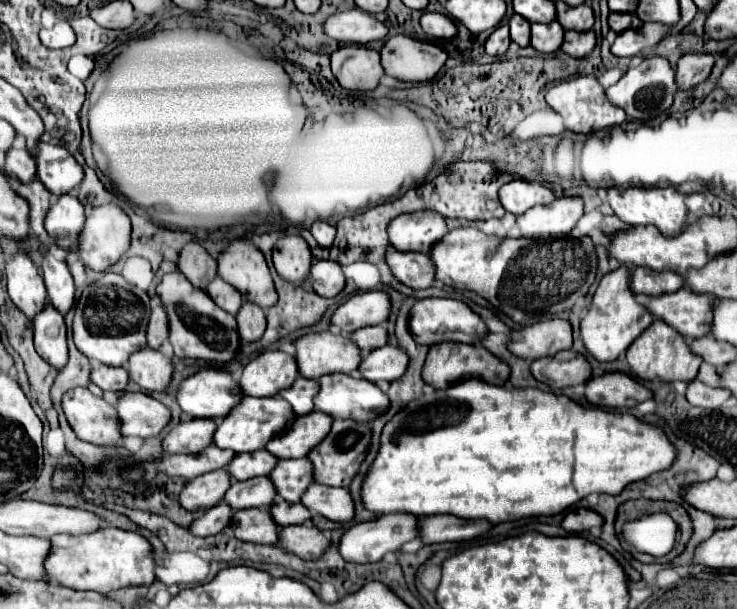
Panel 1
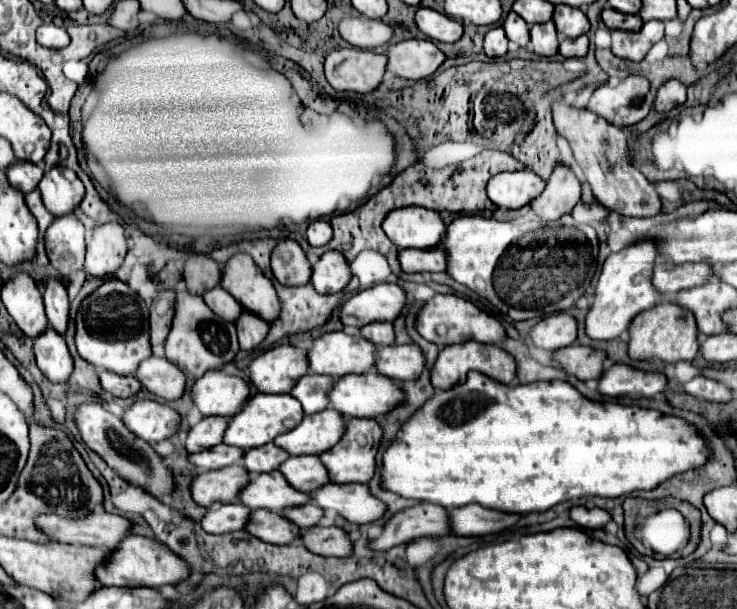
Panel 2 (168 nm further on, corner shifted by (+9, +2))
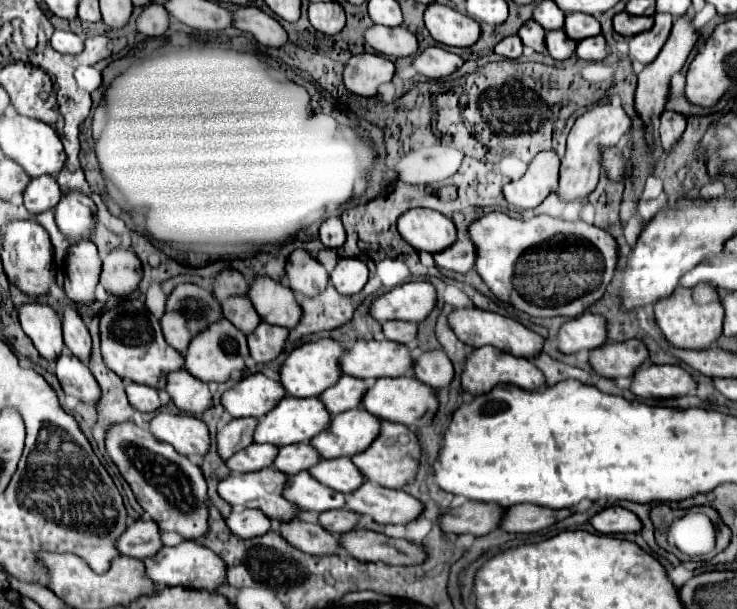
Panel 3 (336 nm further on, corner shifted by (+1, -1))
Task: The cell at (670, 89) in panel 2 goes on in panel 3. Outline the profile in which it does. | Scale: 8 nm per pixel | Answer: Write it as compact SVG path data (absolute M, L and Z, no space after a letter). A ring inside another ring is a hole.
M665 110L661 114L661 126L659 126L661 146L663 146L665 154L669 154L673 150L673 146L679 142L683 132L685 132L685 118L681 114L677 114L677 112Z

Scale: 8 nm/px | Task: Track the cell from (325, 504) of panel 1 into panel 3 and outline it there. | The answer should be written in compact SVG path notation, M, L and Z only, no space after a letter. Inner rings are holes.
M367 482L347 496L347 508L357 514L367 514L379 524L407 524L421 516L425 506L403 490L391 490Z

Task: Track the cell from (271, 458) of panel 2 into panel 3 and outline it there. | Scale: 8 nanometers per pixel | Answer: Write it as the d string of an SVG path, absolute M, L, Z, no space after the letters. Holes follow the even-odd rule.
M291 444L279 450L275 458L275 468L285 472L287 476L295 476L301 470L313 468L321 456L317 456L317 450L311 444Z

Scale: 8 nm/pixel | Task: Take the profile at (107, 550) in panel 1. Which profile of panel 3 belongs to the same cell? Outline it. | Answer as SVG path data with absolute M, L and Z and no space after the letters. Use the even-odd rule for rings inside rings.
M183 540L177 546L163 546L157 556L145 560L147 576L157 586L183 586L197 590L217 590L225 582L225 562L199 542Z

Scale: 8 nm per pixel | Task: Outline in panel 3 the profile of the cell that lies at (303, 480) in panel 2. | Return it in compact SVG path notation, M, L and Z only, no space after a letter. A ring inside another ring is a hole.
M349 458L321 460L309 472L321 484L325 484L325 486L341 492L341 494L355 492L361 484L365 484L365 476L361 476L361 472L357 472L357 466Z

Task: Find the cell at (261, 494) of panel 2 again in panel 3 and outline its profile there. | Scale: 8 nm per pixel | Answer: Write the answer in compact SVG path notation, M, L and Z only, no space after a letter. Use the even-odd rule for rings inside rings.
M299 472L289 478L283 496L297 504L301 510L315 510L315 512L325 512L325 510L335 510L335 508L345 508L345 496L341 492L333 492L331 488L325 488L321 482L313 480L309 472Z

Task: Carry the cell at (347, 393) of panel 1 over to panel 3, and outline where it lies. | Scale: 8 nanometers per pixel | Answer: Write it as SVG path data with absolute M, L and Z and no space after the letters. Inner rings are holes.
M415 376L379 378L373 386L369 386L367 394L363 396L363 408L383 420L401 422L415 430L415 428L421 428L421 424L429 424L429 420L433 420L433 412L437 412L437 396L433 388L417 380Z

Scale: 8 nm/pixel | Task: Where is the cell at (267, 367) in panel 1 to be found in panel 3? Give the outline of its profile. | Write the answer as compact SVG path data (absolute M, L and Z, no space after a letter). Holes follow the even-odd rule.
M321 338L317 342L307 342L307 344L295 348L289 354L289 358L285 360L285 364L281 368L281 384L285 386L287 394L297 396L297 398L319 396L321 392L325 392L325 388L331 388L343 376L341 368L337 368L343 354L345 354L345 348L331 338Z

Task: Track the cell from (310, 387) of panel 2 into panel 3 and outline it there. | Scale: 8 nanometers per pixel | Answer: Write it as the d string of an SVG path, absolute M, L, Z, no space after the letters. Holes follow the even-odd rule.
M343 376L335 386L327 388L319 398L327 406L331 416L335 416L361 406L361 396L365 394L365 388L369 388L367 380Z

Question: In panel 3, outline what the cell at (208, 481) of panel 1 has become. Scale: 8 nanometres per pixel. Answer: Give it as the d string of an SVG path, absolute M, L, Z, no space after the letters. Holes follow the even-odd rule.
M263 468L257 472L247 472L247 474L231 474L229 478L219 482L219 494L225 498L231 506L245 506L245 508L257 508L263 514L267 514L271 520L295 520L299 518L301 510L293 508L289 500L281 498L281 488L285 488L287 476L283 472L277 472L275 468Z

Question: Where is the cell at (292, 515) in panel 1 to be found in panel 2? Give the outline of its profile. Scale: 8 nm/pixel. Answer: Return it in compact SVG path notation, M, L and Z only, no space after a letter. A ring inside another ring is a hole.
M313 503L307 505L299 505L299 507L285 507L281 511L281 515L285 515L285 519L293 521L299 529L307 529L319 523L319 519L323 517L323 509L319 509Z

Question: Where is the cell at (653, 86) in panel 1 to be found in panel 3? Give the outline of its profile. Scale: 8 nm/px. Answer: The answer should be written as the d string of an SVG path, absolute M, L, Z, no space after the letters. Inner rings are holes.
M617 104L595 106L579 116L569 132L567 138L567 154L561 160L561 180L559 180L559 194L565 200L573 200L579 196L587 196L595 190L601 174L601 150L611 148L619 142L619 138L629 130L631 120L625 110Z

